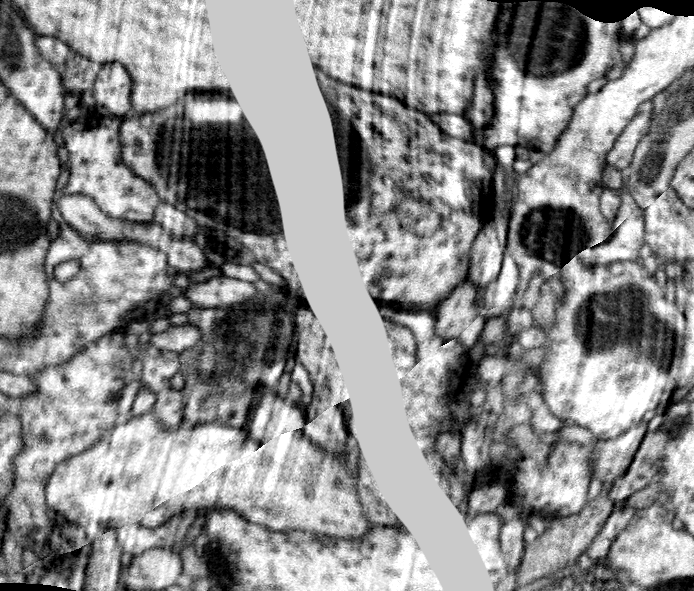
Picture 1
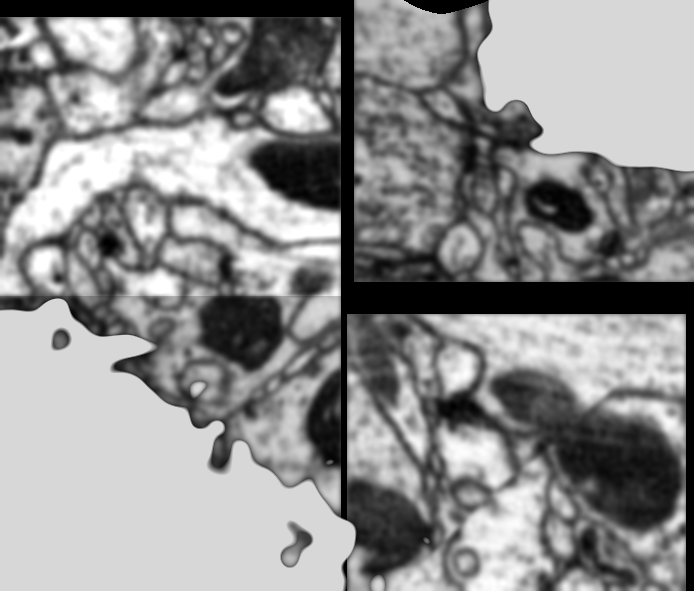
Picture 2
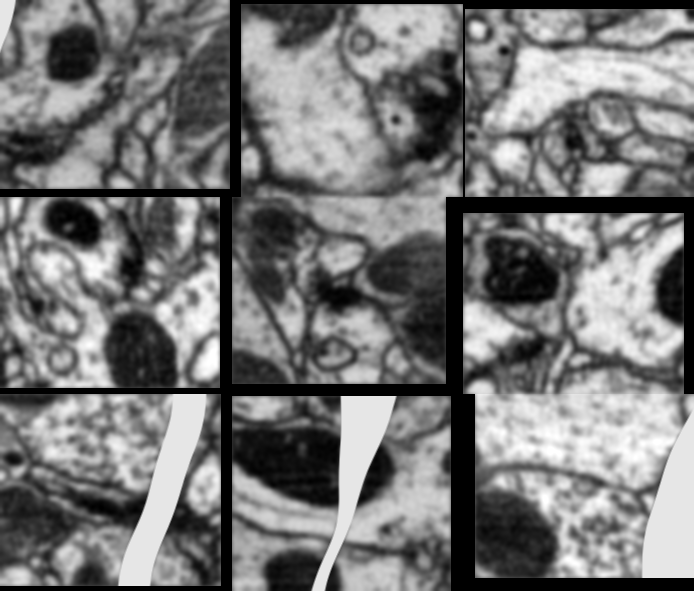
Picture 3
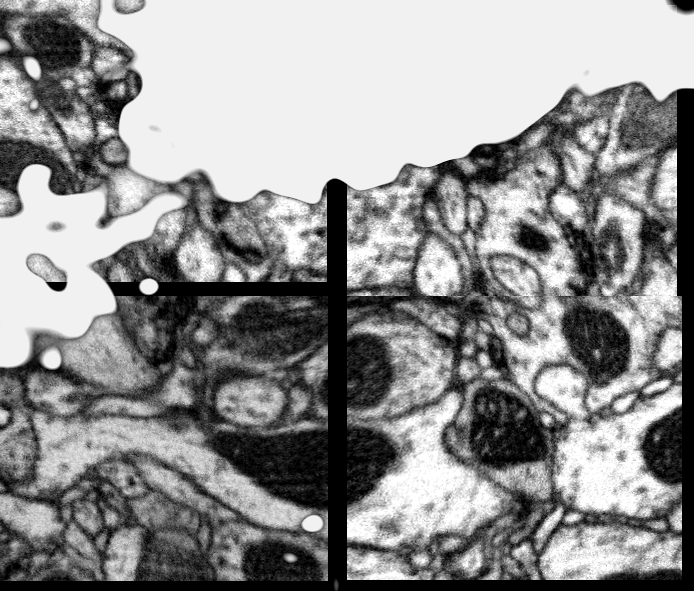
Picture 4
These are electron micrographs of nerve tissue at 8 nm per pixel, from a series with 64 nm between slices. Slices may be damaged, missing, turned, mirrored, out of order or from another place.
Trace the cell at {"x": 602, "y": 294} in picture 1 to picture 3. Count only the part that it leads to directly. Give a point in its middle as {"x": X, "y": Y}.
{"x": 148, "y": 356}

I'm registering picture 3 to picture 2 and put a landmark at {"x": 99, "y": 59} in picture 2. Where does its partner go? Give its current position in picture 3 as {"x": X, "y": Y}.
{"x": 319, "y": 163}

